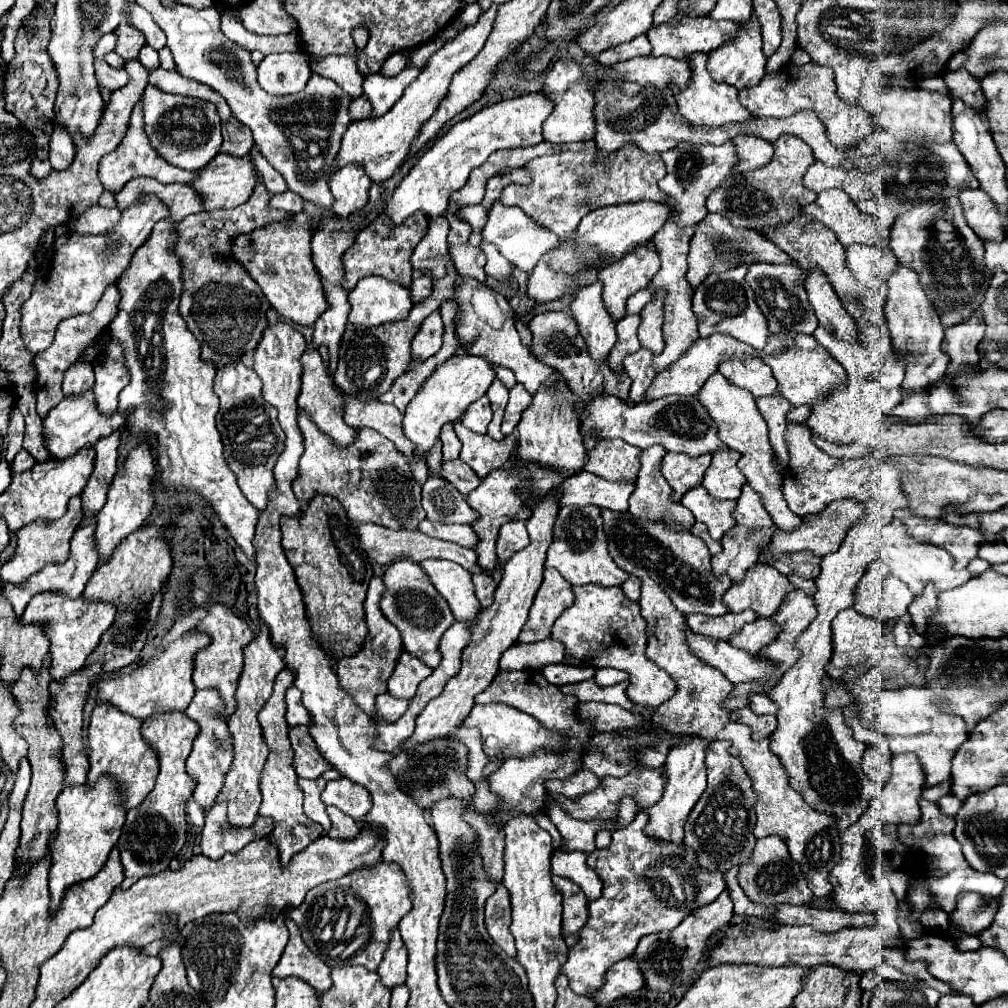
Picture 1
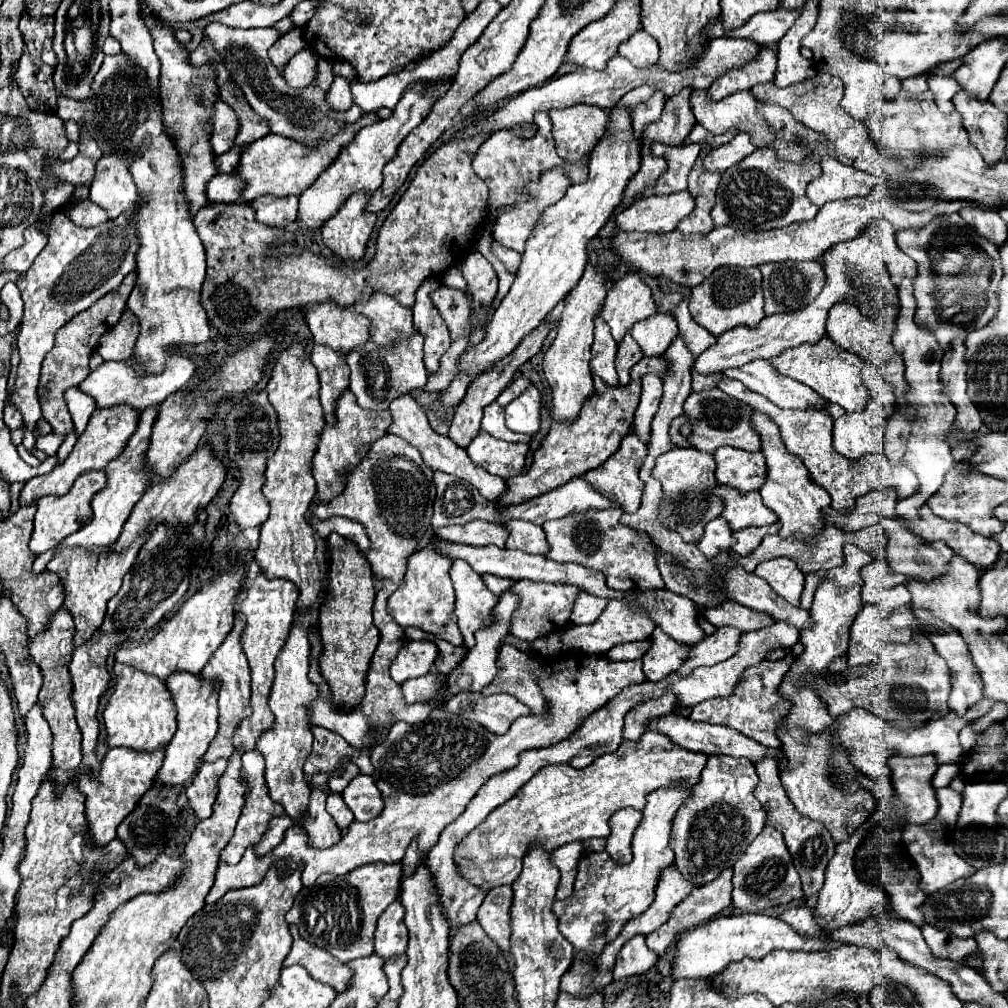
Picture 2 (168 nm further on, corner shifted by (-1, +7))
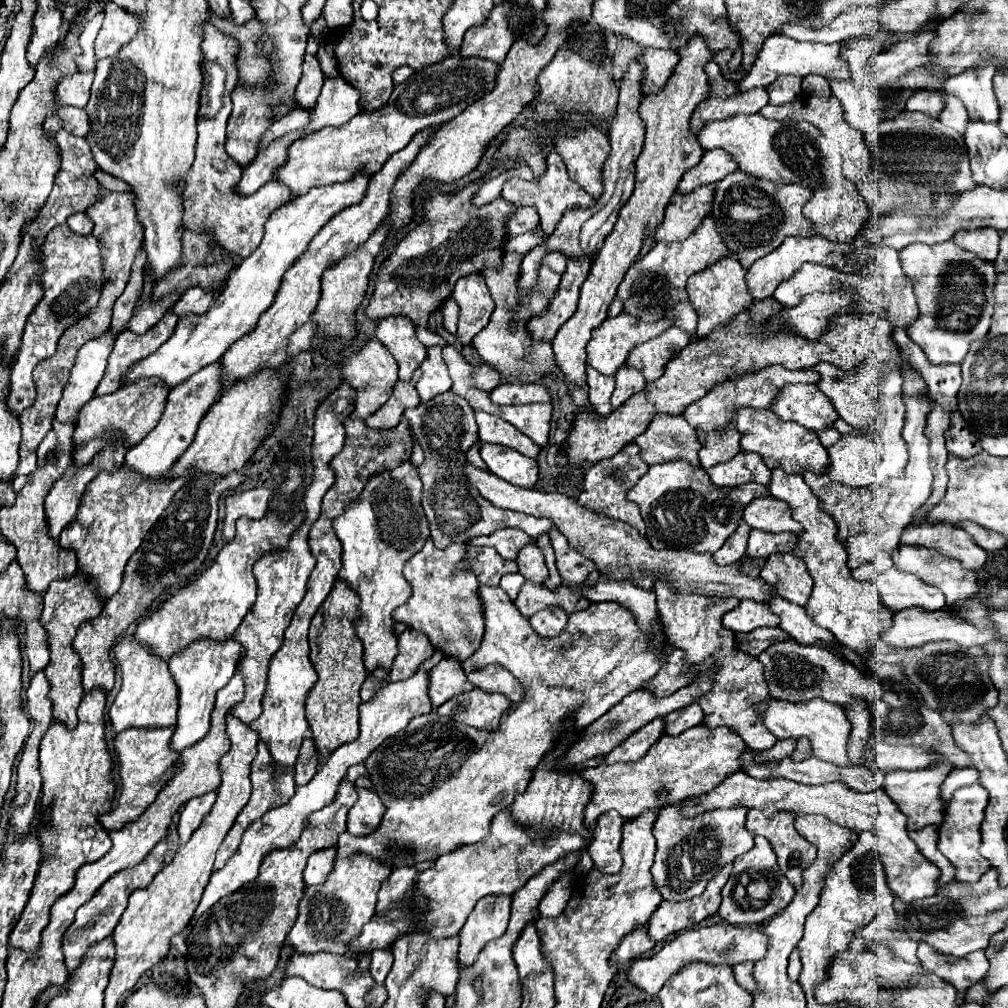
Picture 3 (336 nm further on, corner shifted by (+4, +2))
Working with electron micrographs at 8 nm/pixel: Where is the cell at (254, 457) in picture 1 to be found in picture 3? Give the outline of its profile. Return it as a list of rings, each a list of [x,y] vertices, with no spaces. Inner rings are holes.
[[[255,487],[249,491],[233,493],[225,499],[225,521],[223,521],[223,537],[231,541],[235,537],[235,523],[239,517],[261,519],[267,513],[267,501],[271,491],[267,487]]]

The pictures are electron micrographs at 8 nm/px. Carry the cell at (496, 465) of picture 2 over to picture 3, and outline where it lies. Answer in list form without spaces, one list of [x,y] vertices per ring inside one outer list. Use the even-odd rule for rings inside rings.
[[[481,445],[481,459],[485,461],[487,469],[517,485],[517,487],[525,487],[525,489],[533,489],[535,481],[537,481],[537,461],[531,457],[525,457],[509,447],[501,447],[501,445]]]

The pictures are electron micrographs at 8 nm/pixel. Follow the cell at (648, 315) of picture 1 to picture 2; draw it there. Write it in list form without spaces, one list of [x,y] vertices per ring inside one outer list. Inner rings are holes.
[[[656,314],[638,322],[630,334],[642,348],[644,356],[660,356],[664,354],[666,346],[670,346],[674,336],[678,336],[678,322],[674,316]]]

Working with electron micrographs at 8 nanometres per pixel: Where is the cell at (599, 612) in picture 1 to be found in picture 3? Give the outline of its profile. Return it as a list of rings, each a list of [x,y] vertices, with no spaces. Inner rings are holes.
[[[655,717],[649,725],[641,727],[641,731],[635,731],[629,739],[625,739],[623,743],[619,743],[619,747],[615,747],[605,761],[607,763],[617,763],[617,761],[637,761],[641,759],[651,745],[655,745],[659,741],[659,737],[663,735],[663,727],[665,721],[663,717]]]

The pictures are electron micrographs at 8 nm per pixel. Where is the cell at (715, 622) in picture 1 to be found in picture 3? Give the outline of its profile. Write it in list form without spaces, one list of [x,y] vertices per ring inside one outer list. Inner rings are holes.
[[[743,599],[735,609],[723,615],[721,625],[731,631],[749,633],[757,627],[777,627],[777,615],[769,613],[765,603]]]

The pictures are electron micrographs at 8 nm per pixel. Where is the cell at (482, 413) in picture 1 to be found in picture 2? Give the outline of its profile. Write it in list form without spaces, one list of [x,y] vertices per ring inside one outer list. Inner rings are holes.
[[[492,402],[484,408],[484,418],[482,418],[482,432],[488,432],[490,436],[506,442],[524,442],[530,444],[530,436],[526,434],[516,434],[506,428],[504,424],[504,408],[498,402]]]

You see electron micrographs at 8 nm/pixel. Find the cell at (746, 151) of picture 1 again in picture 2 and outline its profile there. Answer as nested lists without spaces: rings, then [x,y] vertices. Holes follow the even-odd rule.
[[[736,134],[728,144],[722,144],[720,148],[714,148],[712,152],[706,154],[706,158],[702,160],[704,170],[714,170],[714,172],[726,172],[730,166],[738,164],[740,160],[744,160],[746,156],[750,156],[756,150],[756,146],[752,144],[750,134]]]

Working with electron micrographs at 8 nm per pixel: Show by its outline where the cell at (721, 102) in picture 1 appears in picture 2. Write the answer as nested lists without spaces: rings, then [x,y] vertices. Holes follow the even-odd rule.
[[[694,90],[690,102],[692,102],[692,112],[694,112],[698,124],[702,124],[708,132],[712,132],[712,134],[724,134],[730,130],[748,132],[752,136],[752,142],[758,148],[772,146],[776,150],[778,160],[804,162],[804,158],[810,156],[810,158],[814,158],[814,162],[820,164],[822,158],[828,156],[828,144],[822,134],[796,122],[786,108],[780,108],[778,104],[764,104],[764,102],[756,100],[750,92],[738,92],[720,102],[710,102],[706,98],[704,90]]]

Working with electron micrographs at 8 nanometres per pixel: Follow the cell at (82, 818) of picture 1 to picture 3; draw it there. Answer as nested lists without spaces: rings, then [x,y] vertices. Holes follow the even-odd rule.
[[[173,729],[169,731],[123,731],[121,735],[117,735],[115,753],[119,759],[121,795],[107,813],[97,815],[105,831],[113,831],[117,827],[121,829],[125,823],[137,819],[145,811],[145,807],[155,801],[163,783],[173,775],[173,763],[177,763],[179,755],[173,755],[173,751],[169,751],[169,735],[173,735]]]

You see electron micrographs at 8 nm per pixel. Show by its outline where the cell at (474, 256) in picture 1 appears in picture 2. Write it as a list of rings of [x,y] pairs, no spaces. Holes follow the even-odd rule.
[[[470,252],[462,260],[462,276],[474,302],[482,306],[490,306],[494,302],[498,292],[498,278],[492,264],[480,252]]]

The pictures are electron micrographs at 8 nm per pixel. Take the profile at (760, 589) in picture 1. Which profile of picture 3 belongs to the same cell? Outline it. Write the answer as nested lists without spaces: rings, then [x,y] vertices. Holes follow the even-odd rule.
[[[789,553],[771,555],[759,577],[769,583],[775,589],[775,595],[779,595],[781,599],[795,605],[807,603],[811,577],[801,559],[793,559],[793,555]]]

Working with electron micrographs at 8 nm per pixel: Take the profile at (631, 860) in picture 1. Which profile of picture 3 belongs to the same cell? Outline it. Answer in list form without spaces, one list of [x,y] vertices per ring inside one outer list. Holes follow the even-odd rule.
[[[607,811],[601,815],[597,827],[595,827],[595,837],[591,845],[587,847],[595,867],[603,873],[617,873],[621,871],[621,853],[619,853],[619,843],[621,843],[621,829],[623,829],[625,819],[617,815],[617,811]]]

